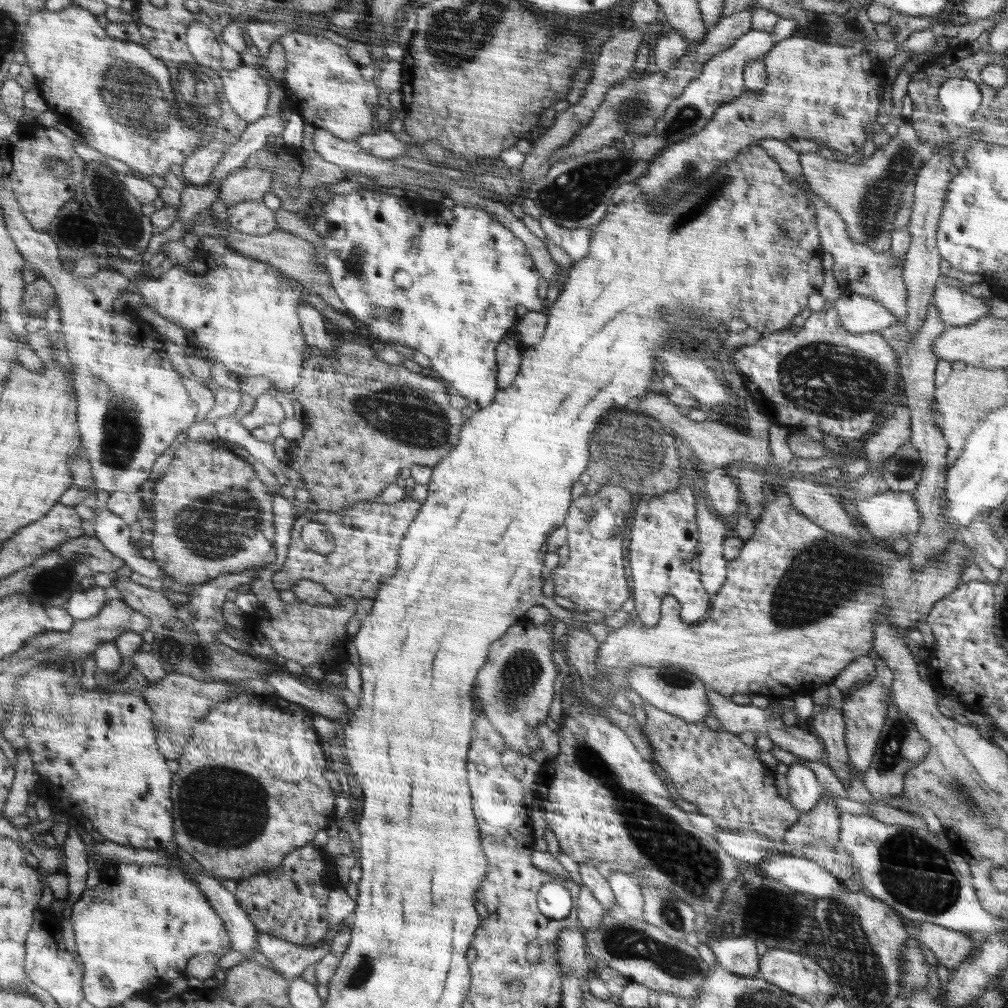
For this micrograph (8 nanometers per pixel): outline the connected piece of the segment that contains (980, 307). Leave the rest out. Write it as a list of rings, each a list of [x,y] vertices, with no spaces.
[[[946,284],[936,287],[932,302],[938,310],[938,318],[947,327],[969,325],[988,316],[988,299],[976,298],[958,287]]]

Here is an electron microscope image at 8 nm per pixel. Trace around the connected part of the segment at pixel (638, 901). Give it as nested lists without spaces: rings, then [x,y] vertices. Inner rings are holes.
[[[612,873],[606,880],[614,893],[617,904],[624,910],[624,914],[636,920],[643,920],[644,895],[639,884],[623,873]]]

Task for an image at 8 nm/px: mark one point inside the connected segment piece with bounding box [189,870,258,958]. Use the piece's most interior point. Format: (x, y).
(243, 933)

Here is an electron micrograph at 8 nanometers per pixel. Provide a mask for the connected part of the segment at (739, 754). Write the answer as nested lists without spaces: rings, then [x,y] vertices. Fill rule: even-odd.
[[[630,688],[624,693],[632,706],[644,708],[646,727],[643,732],[653,749],[653,760],[669,774],[677,793],[684,800],[696,805],[700,814],[714,819],[722,829],[754,830],[783,842],[791,826],[799,821],[800,811],[792,802],[778,796],[772,770],[766,768],[764,778],[764,764],[758,760],[754,746],[750,748],[742,744],[739,736],[726,730],[710,730],[703,722],[686,722],[660,710]]]

